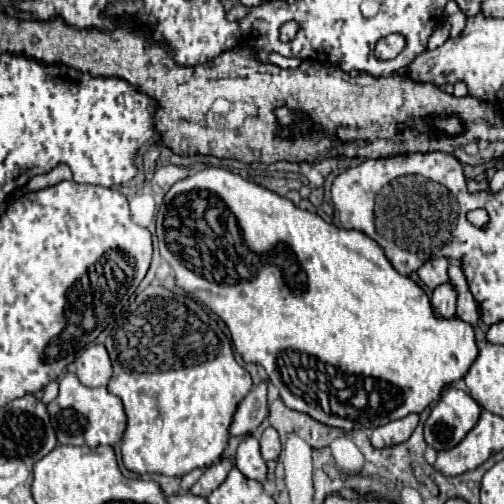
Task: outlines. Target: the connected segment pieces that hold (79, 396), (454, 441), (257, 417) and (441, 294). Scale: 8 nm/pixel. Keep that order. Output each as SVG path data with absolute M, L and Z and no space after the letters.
M67 372L59 382L59 396L47 406L53 430L57 434L59 444L71 446L89 446L97 448L101 444L115 446L121 442L127 416L121 404L121 398L107 392L107 388L87 388L83 386L75 374Z
M449 386L425 422L425 442L435 450L457 446L477 424L481 406L463 390Z
M259 384L239 404L233 424L231 424L231 436L243 436L243 434L253 432L263 422L267 412L269 412L267 410L267 386Z
M451 284L437 286L433 296L431 296L433 312L437 312L437 316L447 318L447 320L453 318L455 316L455 300L457 300L457 292L453 290Z

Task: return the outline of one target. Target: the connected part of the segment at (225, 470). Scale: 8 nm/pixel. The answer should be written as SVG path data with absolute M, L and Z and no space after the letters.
M223 458L223 460L211 464L209 468L205 468L203 470L203 476L199 478L199 486L201 486L201 492L199 494L207 498L215 488L219 488L223 484L223 480L227 478L227 474L229 474L231 468L233 468L233 464L227 458Z

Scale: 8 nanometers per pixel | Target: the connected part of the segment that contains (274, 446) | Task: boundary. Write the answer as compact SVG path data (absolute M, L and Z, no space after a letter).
M267 426L263 436L261 436L261 454L269 462L269 460L277 460L279 452L281 452L279 434L277 434L277 430L273 426Z

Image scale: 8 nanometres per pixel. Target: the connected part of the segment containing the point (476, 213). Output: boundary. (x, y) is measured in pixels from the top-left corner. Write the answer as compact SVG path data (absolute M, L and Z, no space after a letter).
M483 208L471 210L467 218L469 218L469 222L471 222L471 224L475 224L475 226L479 226L479 228L483 228L483 226L489 222L489 214L487 214Z

